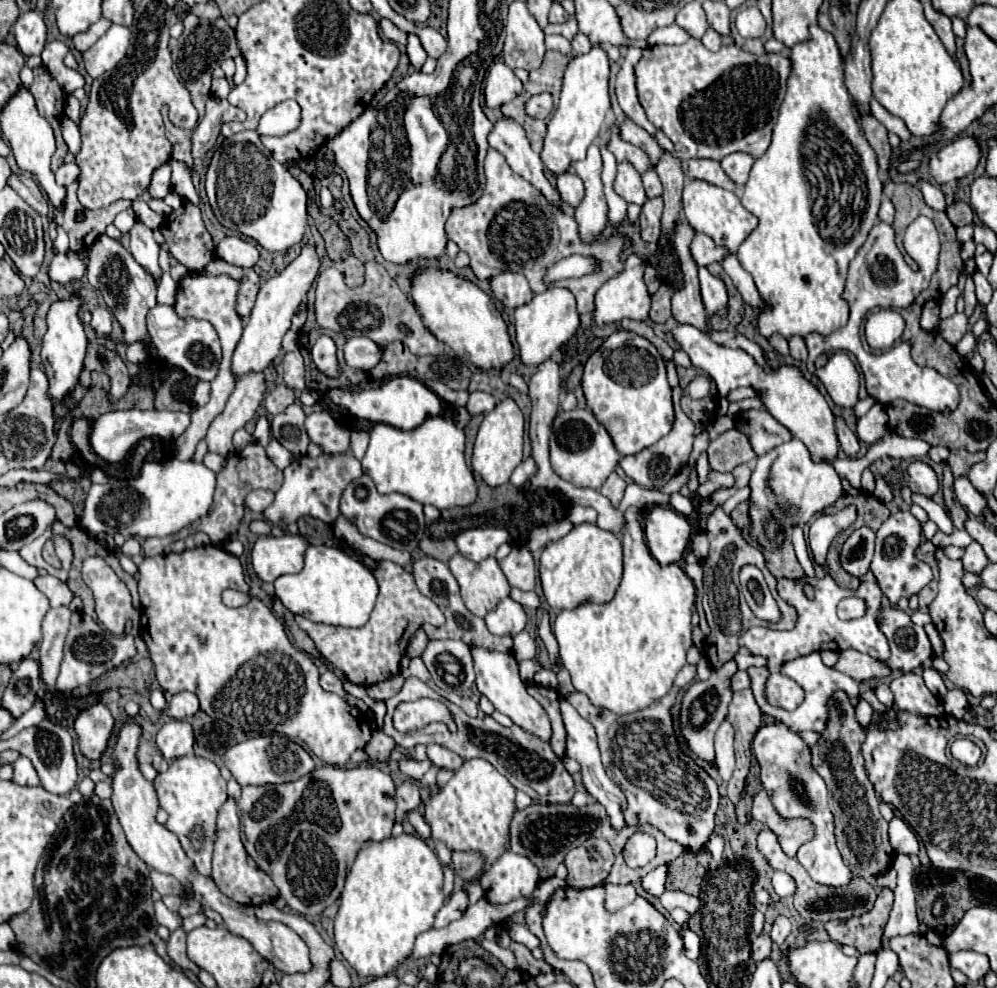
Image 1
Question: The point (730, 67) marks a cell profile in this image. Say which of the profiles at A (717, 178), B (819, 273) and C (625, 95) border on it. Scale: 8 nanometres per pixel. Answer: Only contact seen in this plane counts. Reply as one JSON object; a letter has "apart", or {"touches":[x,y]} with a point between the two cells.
{"A":{"touches":[703,158]},"B":{"touches":[780,107]},"C":{"touches":[638,97]}}

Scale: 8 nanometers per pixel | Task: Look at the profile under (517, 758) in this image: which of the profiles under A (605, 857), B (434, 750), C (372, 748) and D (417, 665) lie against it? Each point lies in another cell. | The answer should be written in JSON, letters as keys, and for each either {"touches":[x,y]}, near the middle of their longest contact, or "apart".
{"A":"apart","B":{"touches":[448,748]},"C":{"touches":[388,736]},"D":{"touches":[418,678]}}

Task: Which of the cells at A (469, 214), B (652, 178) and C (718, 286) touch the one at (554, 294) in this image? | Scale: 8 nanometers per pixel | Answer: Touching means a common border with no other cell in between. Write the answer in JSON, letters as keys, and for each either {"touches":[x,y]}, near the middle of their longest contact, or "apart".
{"A":{"touches":[567,289]},"B":"apart","C":"apart"}

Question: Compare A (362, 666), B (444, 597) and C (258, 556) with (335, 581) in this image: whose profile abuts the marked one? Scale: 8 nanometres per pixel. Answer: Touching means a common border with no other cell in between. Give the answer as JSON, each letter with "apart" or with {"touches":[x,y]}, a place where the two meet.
{"A":{"touches":[347,626]},"B":"apart","C":{"touches":[299,570]}}

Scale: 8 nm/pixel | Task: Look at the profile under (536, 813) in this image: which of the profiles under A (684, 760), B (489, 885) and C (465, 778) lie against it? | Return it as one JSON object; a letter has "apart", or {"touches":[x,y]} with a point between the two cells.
{"A":{"touches":[660,832]},"B":{"touches":[528,860]},"C":{"touches":[509,828]}}

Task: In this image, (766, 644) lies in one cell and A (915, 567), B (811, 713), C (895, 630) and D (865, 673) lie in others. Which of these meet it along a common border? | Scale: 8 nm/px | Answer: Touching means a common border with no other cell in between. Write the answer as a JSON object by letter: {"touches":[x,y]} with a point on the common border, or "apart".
{"A":{"touches":[879,588]},"B":{"touches":[798,657]},"C":{"touches":[883,634]},"D":{"touches":[863,652]}}

